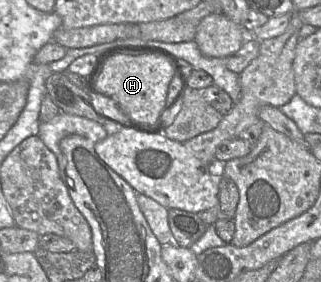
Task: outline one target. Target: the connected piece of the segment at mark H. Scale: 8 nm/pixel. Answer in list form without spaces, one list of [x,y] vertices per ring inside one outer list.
[[[117,54],[109,58],[93,87],[95,93],[112,98],[130,119],[129,122],[154,126],[165,106],[174,70],[168,59],[159,54]]]

